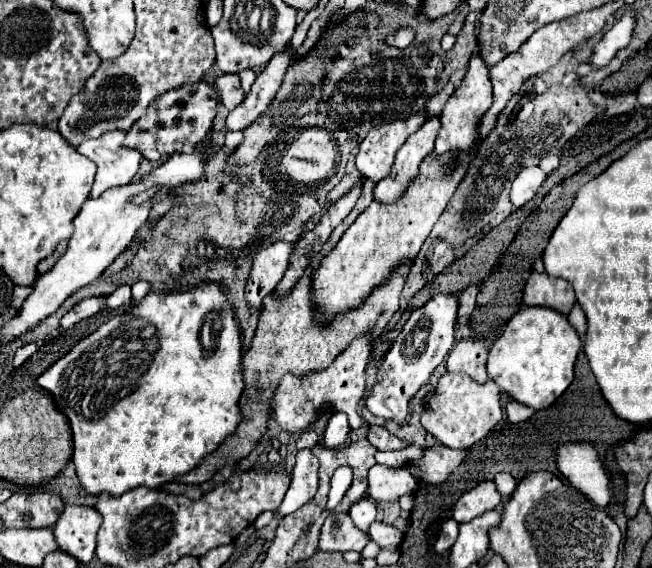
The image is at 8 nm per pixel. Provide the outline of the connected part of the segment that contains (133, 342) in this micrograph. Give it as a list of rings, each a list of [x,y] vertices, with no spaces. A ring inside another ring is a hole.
[[[202,283],[184,293],[164,293],[164,291],[148,293],[138,305],[128,309],[124,315],[112,317],[92,335],[84,337],[70,353],[66,353],[62,359],[58,359],[50,369],[46,369],[38,377],[38,385],[54,397],[58,409],[64,411],[66,419],[70,421],[72,437],[74,437],[72,461],[76,465],[76,473],[78,473],[82,487],[90,495],[100,495],[106,491],[110,495],[120,497],[124,491],[130,491],[132,487],[154,489],[158,485],[164,485],[164,483],[176,479],[180,473],[188,473],[188,469],[194,469],[202,461],[202,457],[212,453],[212,449],[216,449],[216,445],[220,445],[220,441],[224,441],[224,437],[228,433],[232,433],[232,429],[236,429],[236,421],[240,421],[238,399],[244,389],[244,381],[240,377],[240,365],[242,365],[240,327],[234,319],[232,305],[228,303],[228,299],[218,283]]]

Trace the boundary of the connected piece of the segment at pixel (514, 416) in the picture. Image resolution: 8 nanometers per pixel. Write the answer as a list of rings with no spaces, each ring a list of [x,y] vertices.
[[[508,401],[508,403],[506,403],[506,415],[508,415],[508,419],[510,419],[512,423],[526,421],[526,419],[532,417],[532,413],[534,413],[534,411],[532,411],[530,407],[522,405],[522,403],[516,403],[516,401]]]

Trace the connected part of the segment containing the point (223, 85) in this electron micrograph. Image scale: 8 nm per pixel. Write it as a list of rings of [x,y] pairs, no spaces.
[[[222,73],[214,79],[214,89],[220,95],[220,101],[232,111],[242,99],[244,99],[244,91],[240,89],[240,79],[238,75],[228,75]]]

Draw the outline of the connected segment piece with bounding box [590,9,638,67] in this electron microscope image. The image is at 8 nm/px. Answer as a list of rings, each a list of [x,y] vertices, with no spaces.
[[[630,9],[626,11],[606,33],[604,37],[600,39],[600,43],[594,47],[594,57],[590,61],[592,67],[604,67],[610,63],[610,59],[620,51],[624,49],[628,43],[630,43],[630,37],[632,37],[632,31],[634,31],[634,25],[636,25],[636,11]]]

